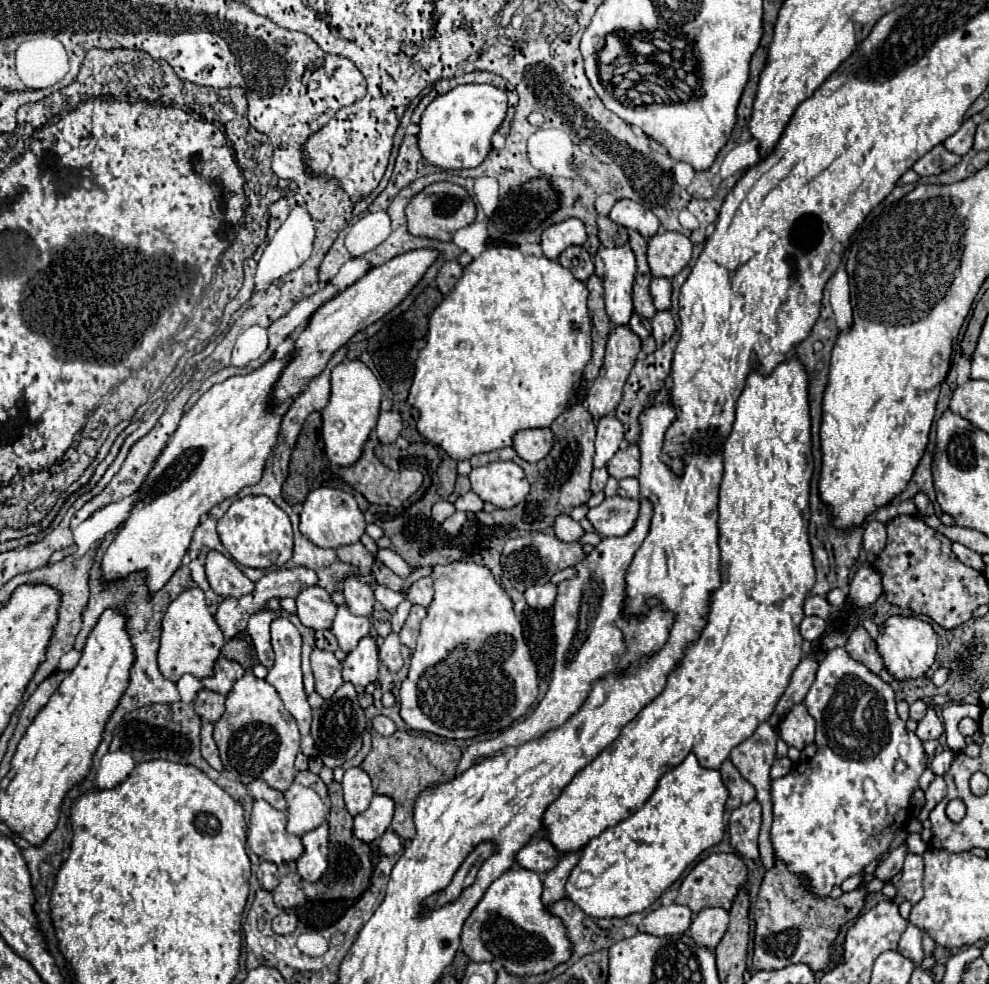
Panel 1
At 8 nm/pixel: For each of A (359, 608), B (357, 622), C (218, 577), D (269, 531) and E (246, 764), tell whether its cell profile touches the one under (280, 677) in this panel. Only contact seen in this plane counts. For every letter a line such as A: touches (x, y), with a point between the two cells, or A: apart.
A: apart
B: apart
C: apart
D: apart
E: touches (287, 710)

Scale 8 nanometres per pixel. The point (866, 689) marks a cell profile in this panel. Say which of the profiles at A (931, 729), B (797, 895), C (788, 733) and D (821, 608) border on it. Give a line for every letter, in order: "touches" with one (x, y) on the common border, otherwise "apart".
A: touches (918, 737)
B: touches (801, 880)
C: touches (813, 718)
D: apart

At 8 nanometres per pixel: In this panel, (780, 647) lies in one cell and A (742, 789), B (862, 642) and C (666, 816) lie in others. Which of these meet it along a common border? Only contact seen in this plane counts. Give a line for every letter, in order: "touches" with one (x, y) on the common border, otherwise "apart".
A: touches (722, 762)
B: apart
C: touches (652, 792)

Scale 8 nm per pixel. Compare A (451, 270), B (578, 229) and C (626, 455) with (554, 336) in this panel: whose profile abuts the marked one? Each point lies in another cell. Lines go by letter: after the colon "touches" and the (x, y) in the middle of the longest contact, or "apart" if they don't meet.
A: touches (455, 283)
B: touches (549, 257)
C: apart

